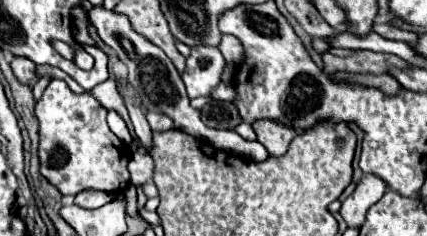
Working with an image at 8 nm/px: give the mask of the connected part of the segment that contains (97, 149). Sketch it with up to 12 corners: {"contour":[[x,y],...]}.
{"contour":[[93,93],[37,101],[41,175],[63,196],[129,185],[131,149]]}

